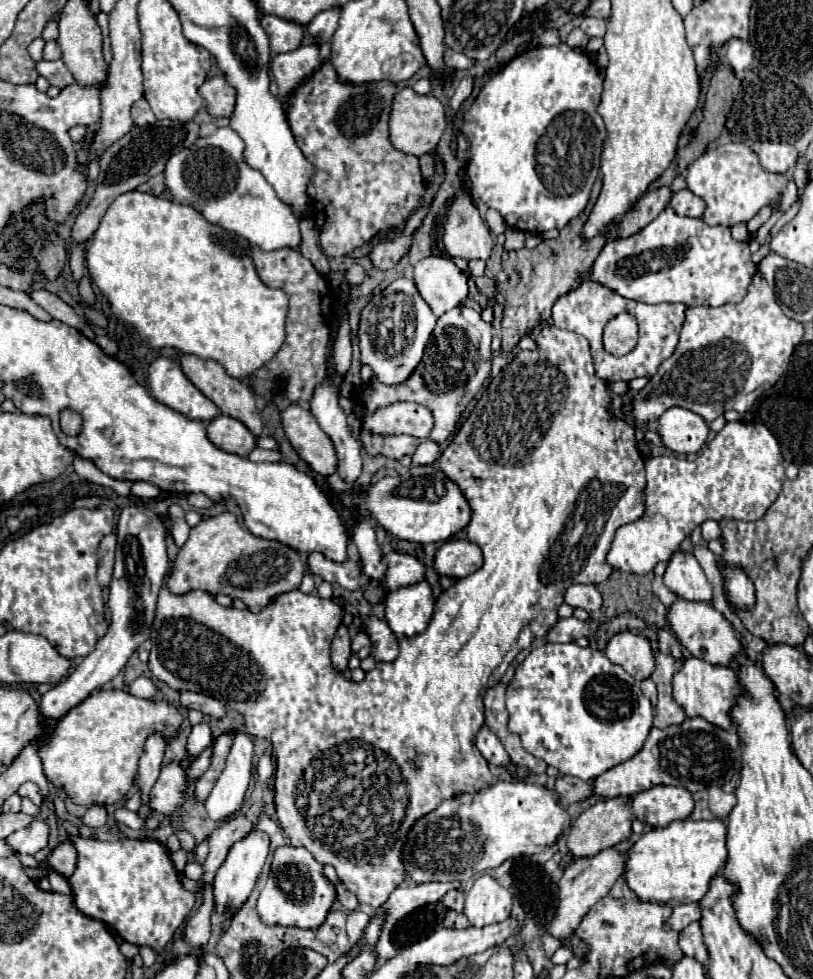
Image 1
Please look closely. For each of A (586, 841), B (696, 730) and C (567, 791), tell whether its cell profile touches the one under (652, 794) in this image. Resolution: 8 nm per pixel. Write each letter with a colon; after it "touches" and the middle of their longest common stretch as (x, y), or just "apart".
A: touches (631, 808)
B: touches (664, 784)
C: apart

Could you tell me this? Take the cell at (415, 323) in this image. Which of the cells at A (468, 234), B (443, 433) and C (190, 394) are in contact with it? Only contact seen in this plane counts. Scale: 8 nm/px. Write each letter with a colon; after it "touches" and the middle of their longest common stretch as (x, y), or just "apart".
A: apart
B: touches (414, 367)
C: apart

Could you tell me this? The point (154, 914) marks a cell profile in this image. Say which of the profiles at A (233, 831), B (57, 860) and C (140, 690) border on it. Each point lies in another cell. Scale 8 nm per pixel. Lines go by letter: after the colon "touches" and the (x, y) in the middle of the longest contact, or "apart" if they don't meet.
A: touches (185, 887)
B: touches (77, 858)
C: apart

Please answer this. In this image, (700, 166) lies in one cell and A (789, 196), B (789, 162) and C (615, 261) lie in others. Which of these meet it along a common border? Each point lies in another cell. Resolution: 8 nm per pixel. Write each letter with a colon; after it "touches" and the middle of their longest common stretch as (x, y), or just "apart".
A: touches (785, 186)
B: touches (770, 171)
C: touches (714, 225)

